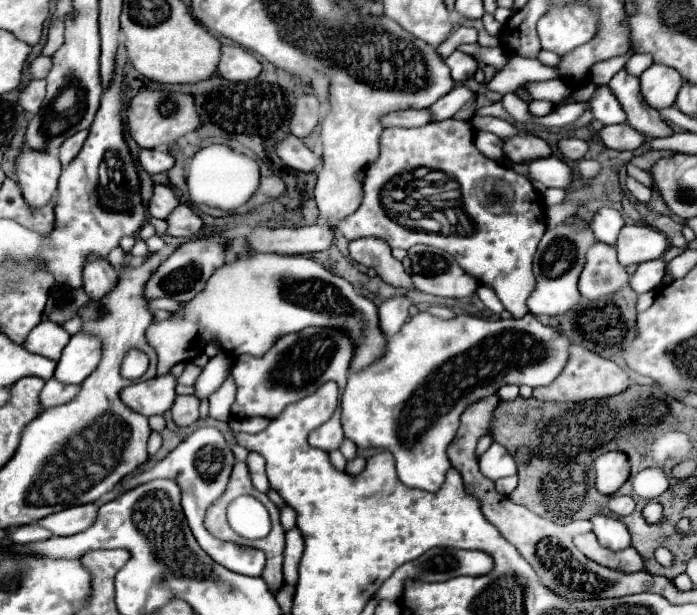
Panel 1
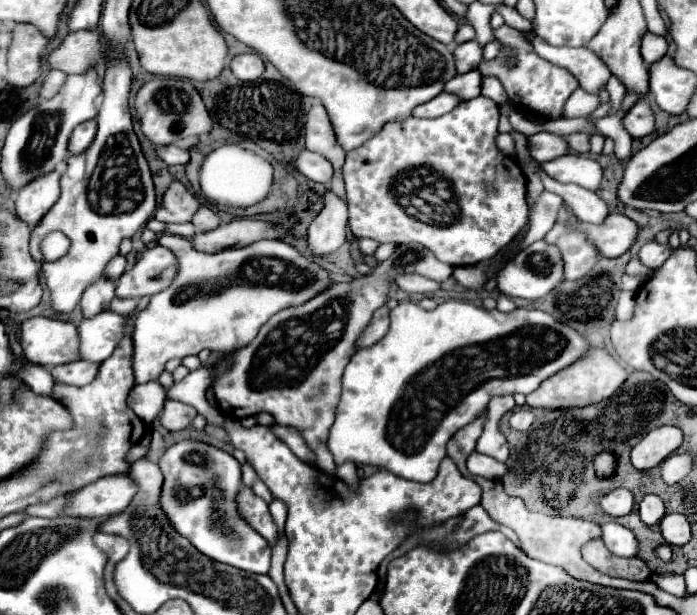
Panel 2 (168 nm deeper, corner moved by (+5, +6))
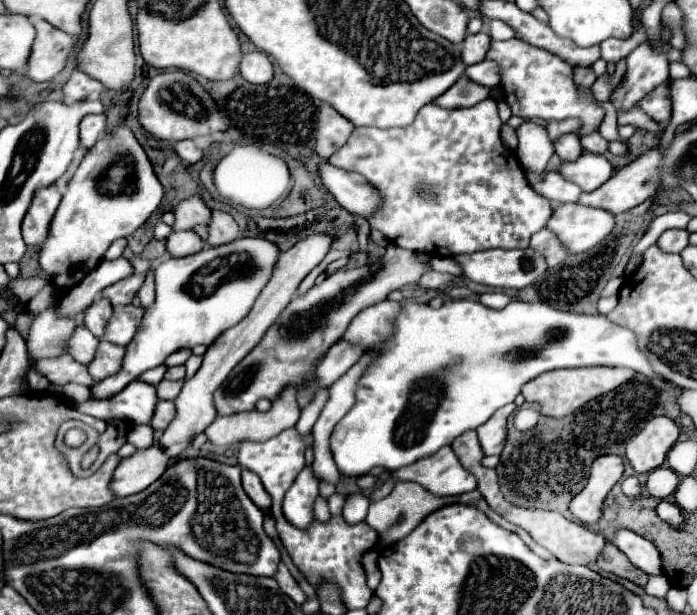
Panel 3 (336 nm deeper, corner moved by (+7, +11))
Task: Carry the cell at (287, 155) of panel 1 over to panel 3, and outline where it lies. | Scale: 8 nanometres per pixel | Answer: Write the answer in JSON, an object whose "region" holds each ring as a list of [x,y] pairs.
{"region":[[[321,163],[319,173],[323,185],[331,191],[331,195],[345,211],[369,219],[383,205],[383,201],[379,201],[381,191],[369,185],[369,181],[365,181],[365,177],[361,177],[359,173],[345,171],[329,163]]]}

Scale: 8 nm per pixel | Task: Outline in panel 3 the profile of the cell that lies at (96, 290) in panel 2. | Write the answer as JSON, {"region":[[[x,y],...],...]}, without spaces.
{"region":[[[99,297],[97,301],[93,301],[93,305],[85,311],[85,327],[99,339],[103,337],[105,325],[109,323],[109,317],[113,313],[113,307],[109,305],[107,299]]]}

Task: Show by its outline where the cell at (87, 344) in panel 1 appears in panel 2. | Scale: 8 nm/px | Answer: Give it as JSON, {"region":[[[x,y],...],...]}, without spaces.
{"region":[[[101,312],[93,318],[83,318],[77,326],[79,332],[79,356],[87,362],[103,362],[109,358],[123,338],[125,316],[115,312]]]}

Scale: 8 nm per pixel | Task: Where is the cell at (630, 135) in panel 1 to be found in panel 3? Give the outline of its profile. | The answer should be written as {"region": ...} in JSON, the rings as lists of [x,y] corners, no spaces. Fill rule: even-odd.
{"region":[[[665,81],[663,85],[659,85],[657,89],[653,89],[653,93],[647,93],[639,105],[643,107],[643,111],[657,123],[667,121],[671,117],[671,101],[669,101],[669,81]],[[663,89],[663,93],[661,93]],[[663,95],[663,97],[661,97]]]}

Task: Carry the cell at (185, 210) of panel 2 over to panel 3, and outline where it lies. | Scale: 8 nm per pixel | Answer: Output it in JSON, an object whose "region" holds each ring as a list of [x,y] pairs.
{"region":[[[189,197],[181,201],[175,209],[175,231],[187,231],[193,229],[195,225],[209,225],[209,213],[211,209],[203,203],[201,197]]]}

